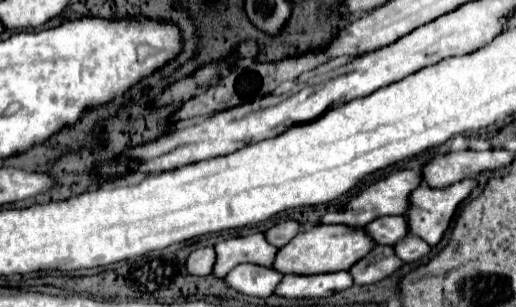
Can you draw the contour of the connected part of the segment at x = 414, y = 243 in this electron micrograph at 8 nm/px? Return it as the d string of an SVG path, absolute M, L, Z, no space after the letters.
M408 234L404 240L400 240L400 244L394 246L394 250L396 250L396 254L398 254L404 262L418 262L418 260L426 258L432 248L428 246L428 242L420 240L418 236Z

